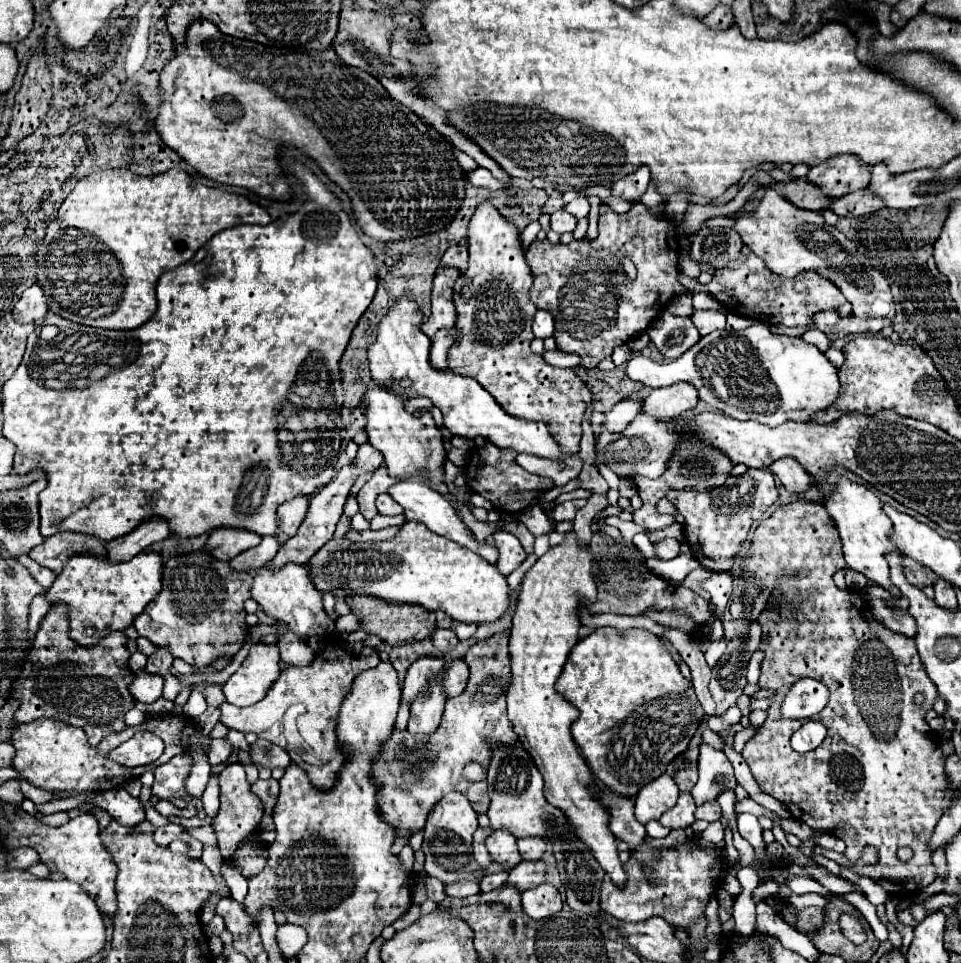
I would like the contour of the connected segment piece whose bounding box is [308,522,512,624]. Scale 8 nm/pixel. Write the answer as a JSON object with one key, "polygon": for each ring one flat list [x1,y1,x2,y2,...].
{"polygon":[[406,522,396,538,388,542,350,542,346,538,330,540,312,556,308,564,312,584,320,592,332,592,338,598,346,598,348,594,372,594,388,602,422,604,426,610,444,610,458,622,494,622,508,610,512,596,506,576,500,574,496,566,488,564,472,550,428,532,420,522]]}

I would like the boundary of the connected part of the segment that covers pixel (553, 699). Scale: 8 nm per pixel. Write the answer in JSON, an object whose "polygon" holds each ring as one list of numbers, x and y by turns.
{"polygon":[[570,530,566,532,562,544,548,548,548,552,540,556,526,572,510,630,512,680,506,700,510,714,508,718,518,732,520,742,528,748,540,774,544,776,546,800,566,812,576,828,576,834,588,844,588,848,592,848,592,854,600,866,612,876,614,884,622,886,626,882,626,874,622,870,622,862,618,860,616,838,608,828,608,810,588,792,586,786,592,780,590,770,570,734,570,724,576,720,578,710,554,688,572,646,580,638,578,630,582,626,582,604,592,604,598,594,592,564,592,550,578,544,576,532]]}

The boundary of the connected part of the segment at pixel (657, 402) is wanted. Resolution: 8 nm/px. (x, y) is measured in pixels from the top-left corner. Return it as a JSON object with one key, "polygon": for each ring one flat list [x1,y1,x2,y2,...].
{"polygon":[[672,384,668,388,654,388,642,402,642,412,652,416,680,416,692,410,698,402,698,392,692,384]]}

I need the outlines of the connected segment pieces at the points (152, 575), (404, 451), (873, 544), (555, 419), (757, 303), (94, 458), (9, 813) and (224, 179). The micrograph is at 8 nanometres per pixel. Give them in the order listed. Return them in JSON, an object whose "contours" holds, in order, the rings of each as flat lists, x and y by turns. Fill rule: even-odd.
{"contours":[[[90,552,72,554,54,584,46,592,48,602,66,602,70,608,70,636,82,644,96,644,104,632,124,630,134,618,144,612,146,604,160,594,162,556,160,552,140,552,130,562,112,562,108,556,100,558]],[[368,384,364,398,368,402,364,432,368,434,368,442,384,454,388,474,392,478,404,480,404,478,412,476,416,470,424,468,430,472,436,488,440,488,440,492,448,494,448,488,444,484,444,472,442,472,442,464,444,464,442,432,436,428,432,416,430,414,422,414,422,416,410,414,404,408,406,398,388,386]],[[838,476,838,482,834,484,832,494,824,500,824,506,840,532,848,568,862,572,868,580,872,580,872,584,878,584,878,586,890,590,894,596,898,596,900,592,896,592,896,586,890,580,890,566,884,560,884,552,890,552,892,548,896,548,888,540,892,522,888,520,888,516,884,516,880,504,882,502,874,496,874,492,870,492,864,484,850,482,846,476]],[[486,200,480,204,468,226,468,246,470,246,470,266,454,284,454,306,456,306,456,344,448,352,448,368,454,368,456,374,478,380,482,388,486,388,494,400,508,410,508,414,520,416,524,420,548,420,556,440,560,440,562,448,568,452,578,452,580,436,582,436,582,416,586,406,592,400,592,392,578,378,574,368,558,368,544,362,542,356,530,350,532,322,536,314,536,306,530,300,532,288,532,272,526,262,526,248,522,246,518,226,506,220,498,208]],[[746,246,742,248,742,254,738,260,716,270,708,286,700,286,696,282,692,282,690,286,692,286,692,292,704,290,710,296,714,296,730,314,768,322,770,326,774,324,810,326,814,312,826,310,826,308,834,308,842,318,852,316,852,304,844,298,844,294,832,280,820,276,818,272,800,272,794,278,778,276,770,272,762,264,762,260,756,254,752,254]],[[300,162,292,164,292,174,300,182,304,190,302,208,296,214,288,214,278,218,266,226,260,224,240,224,222,230,212,236,204,250,204,258,198,258,190,264,182,264,168,274,162,274,156,286,158,310,150,322,142,324,136,330,104,330,80,326,70,320,64,320,56,314,48,314,44,318,42,328,56,326,58,334,52,340,44,340,40,330,34,330,28,336,26,354,18,366,18,370,10,376,2,392,2,410,4,410,4,430,6,438,16,446,14,454,14,472,30,472,34,468,42,468,48,476,48,488,39,495,40,533,44,536,56,534,60,530,86,532,94,534,102,540,112,540,124,536,128,530,134,530,142,520,158,514,170,522,170,530,178,536,198,536,218,526,238,526,262,536,276,532,276,506,290,500,296,494,312,494,316,488,328,484,332,472,324,478,304,478,282,462,280,440,278,440,278,416,280,404,288,400,290,388,296,384,296,376,300,376,300,364,308,364,308,360,324,358,329,371,333,372,332,384,342,384,339,373,339,361,352,328,360,320,360,316,370,306,376,294,376,260,374,252,360,240,356,234,348,214,342,210,342,200,328,190,320,178],[74,370,78,376,62,376,62,372]],[[2,804,2,830,8,834,2,834,2,846,6,850,28,846,38,852,40,862,44,862,50,872,60,872,68,880,82,886,84,892,90,894,90,898,96,902,102,914,114,916,116,912,116,892,114,892,114,880,116,880,116,866,112,864,112,858,108,856,102,840,100,840,100,826,98,818,92,814,80,814,70,818,66,824,54,828,44,824,40,818,30,816,20,806]],[[194,20,186,30,186,44,182,44,180,48,174,50,174,56,168,60,168,64,164,64,164,68,160,72,158,98,160,98,158,118,154,120,156,132,160,134,162,142,168,148,172,148,174,152,178,152,178,156,184,158,198,174,202,174,202,176,206,176,214,182,220,182,220,184,242,186,246,190,252,190,252,192,256,192,260,196,266,196,266,198,272,198,272,200,290,200,288,182,286,182,286,178,284,178,284,174,282,174,282,170,276,162,276,148,280,144,296,146,304,154,312,156,318,162,318,166,350,196,352,208,356,212,356,220,362,226,364,234,368,234,368,236,372,236,380,242,412,238,412,236,422,236,422,234,428,234,428,232,442,230,454,218,456,210,462,206,466,176,464,176,464,170,454,160,454,152,448,146,448,142,438,132,428,130,410,108,392,100,392,96,384,90,384,86,374,76,370,76,368,72,362,72,360,68,352,68,352,66,344,64,336,56,336,52,332,52,332,48,322,50,322,52,320,50,312,50,312,52,276,50,276,48,268,48,268,46,252,42,252,40,226,36,216,28,216,24,212,24,208,20]]]}

